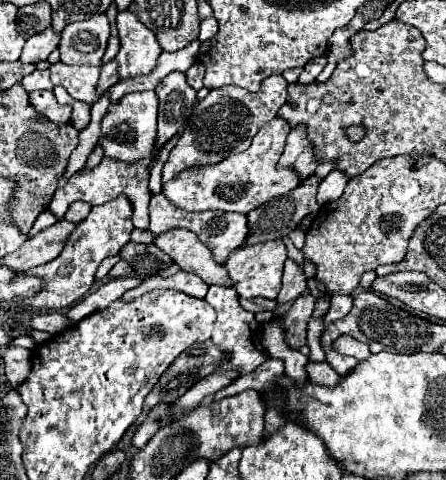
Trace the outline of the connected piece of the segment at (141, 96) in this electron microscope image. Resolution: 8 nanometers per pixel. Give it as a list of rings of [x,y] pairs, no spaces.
[[[154,91],[128,93],[118,103],[110,103],[106,115],[100,121],[100,139],[98,145],[104,149],[104,157],[114,157],[116,161],[124,161],[134,165],[136,161],[150,157],[156,147],[156,127],[158,121],[158,99]]]

